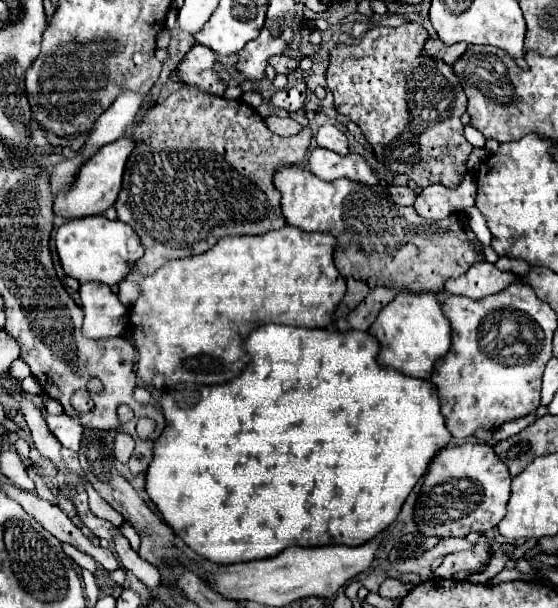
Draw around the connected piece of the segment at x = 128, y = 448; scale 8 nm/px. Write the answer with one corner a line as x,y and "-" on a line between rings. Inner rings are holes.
126,436
126,438
116,438
114,442
114,454
116,454
116,460
120,462
128,462
130,454
134,450
134,438
132,436

